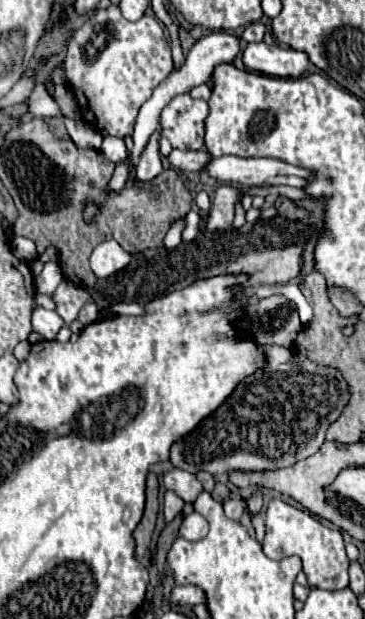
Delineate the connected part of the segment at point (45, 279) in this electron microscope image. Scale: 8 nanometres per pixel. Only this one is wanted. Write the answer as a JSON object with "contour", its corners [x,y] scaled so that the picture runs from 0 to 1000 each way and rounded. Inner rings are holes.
{"contour":[[[123,425],[118,438],[96,447],[96,467],[101,473],[123,473],[140,480],[140,473],[156,467],[162,454],[173,451],[173,441],[156,425]]]}

